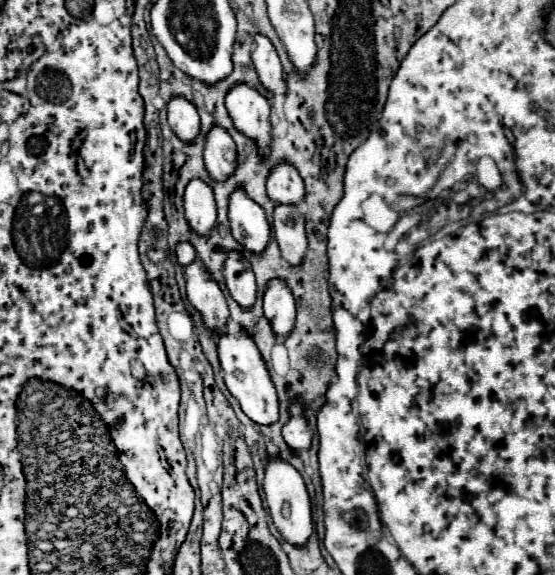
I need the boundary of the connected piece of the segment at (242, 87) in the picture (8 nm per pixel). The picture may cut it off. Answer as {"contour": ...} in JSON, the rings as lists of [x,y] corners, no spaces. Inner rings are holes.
{"contour":[[[240,81],[226,93],[226,109],[234,119],[236,129],[248,135],[250,139],[256,139],[262,155],[268,155],[272,139],[268,99],[248,83]]]}

